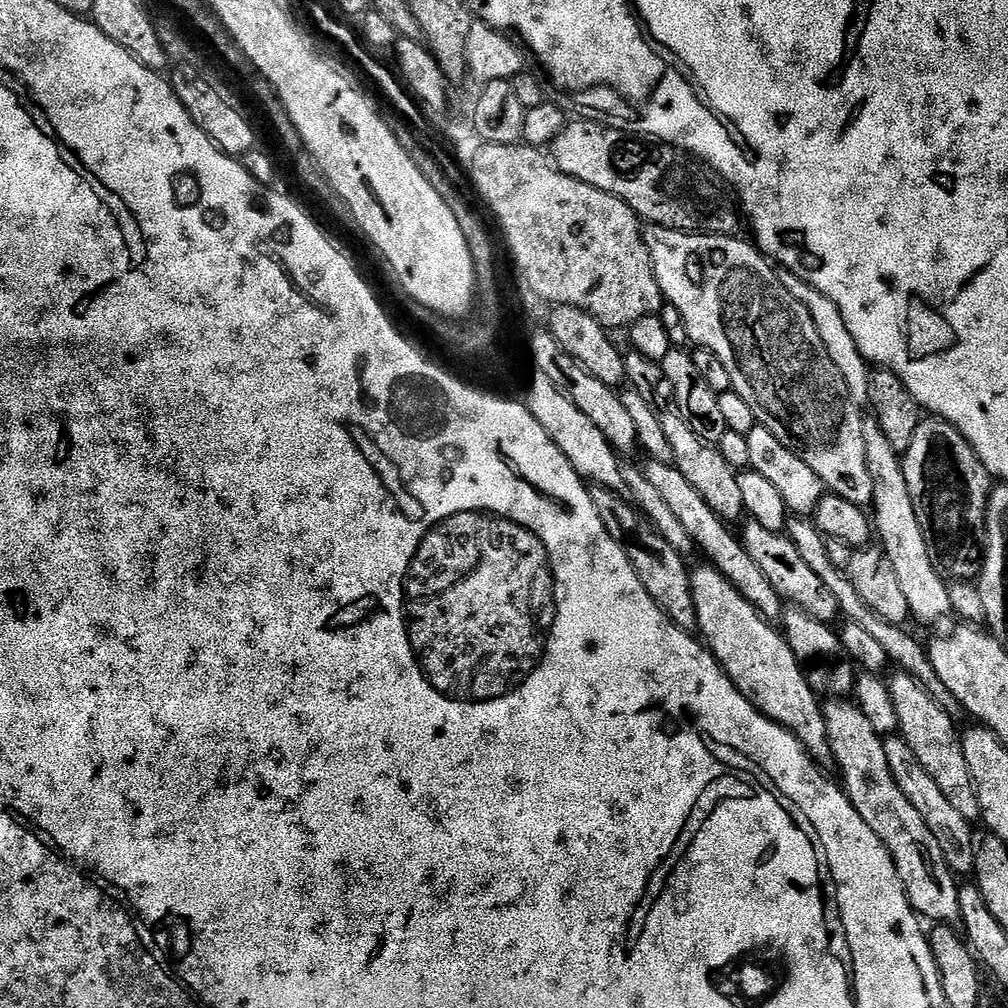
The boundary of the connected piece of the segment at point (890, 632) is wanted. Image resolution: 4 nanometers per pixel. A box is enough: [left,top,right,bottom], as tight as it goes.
[786,518,962,718]

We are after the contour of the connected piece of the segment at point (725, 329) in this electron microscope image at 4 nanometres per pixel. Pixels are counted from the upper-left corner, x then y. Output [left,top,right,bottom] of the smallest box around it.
[643,224,874,509]

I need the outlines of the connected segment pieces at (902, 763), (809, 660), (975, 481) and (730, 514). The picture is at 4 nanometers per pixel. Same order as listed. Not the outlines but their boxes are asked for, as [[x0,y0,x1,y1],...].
[[883,735,978,874],[782,607,857,698],[902,418,994,581],[624,351,745,522]]

